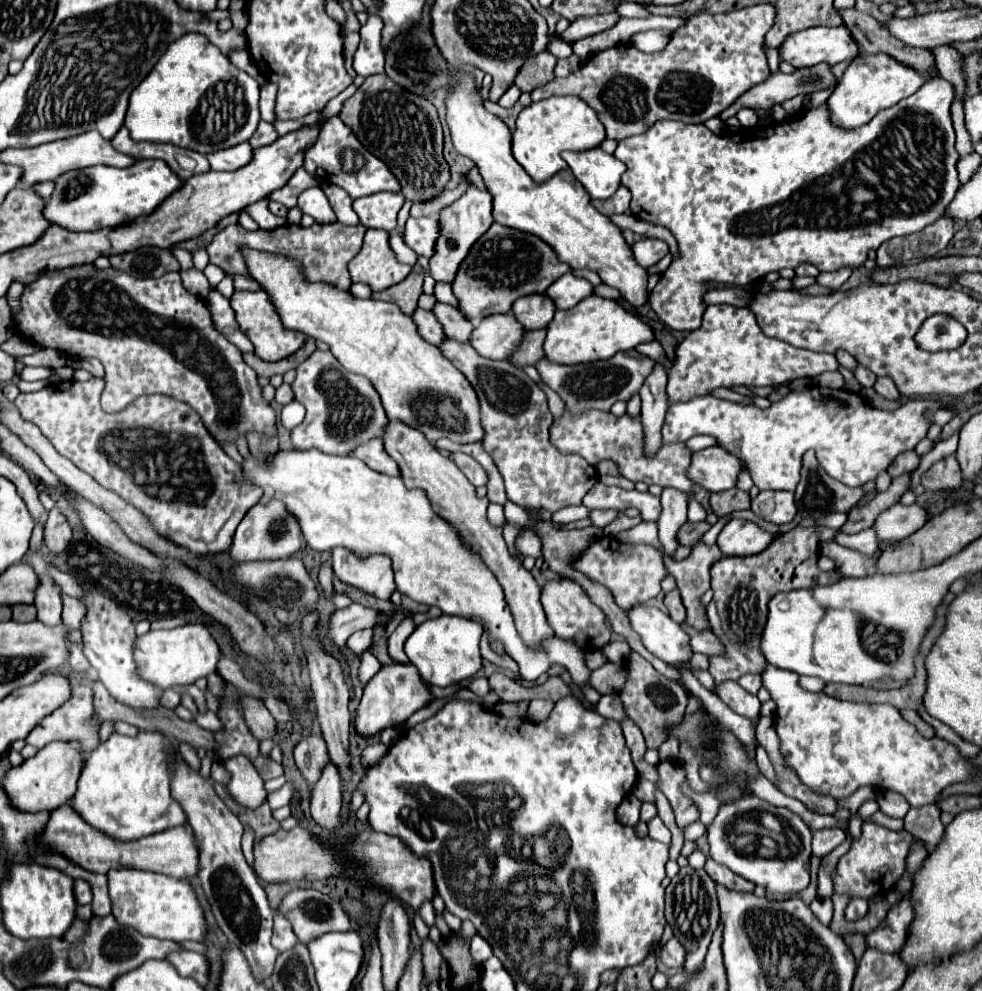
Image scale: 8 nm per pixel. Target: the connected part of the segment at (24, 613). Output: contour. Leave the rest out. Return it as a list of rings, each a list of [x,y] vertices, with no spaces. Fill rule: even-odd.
[[[25,604],[13,606],[13,620],[15,622],[31,622],[31,620],[35,620],[35,616],[37,616],[37,610],[35,610],[33,604],[29,604],[29,606],[25,606]]]

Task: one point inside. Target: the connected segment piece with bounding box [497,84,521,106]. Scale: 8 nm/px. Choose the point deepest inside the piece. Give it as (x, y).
(512, 95)

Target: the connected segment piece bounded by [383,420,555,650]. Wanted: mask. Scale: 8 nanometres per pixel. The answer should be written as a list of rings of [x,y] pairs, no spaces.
[[[391,420],[387,430],[385,430],[383,442],[385,442],[387,454],[401,466],[401,478],[403,478],[405,486],[425,490],[433,510],[445,522],[449,522],[453,528],[457,528],[463,542],[475,554],[479,554],[483,564],[495,574],[495,578],[499,580],[499,584],[505,592],[505,600],[509,602],[509,608],[511,608],[511,614],[515,618],[515,626],[517,626],[521,640],[525,642],[525,646],[539,650],[543,640],[547,640],[555,634],[547,622],[545,610],[543,610],[541,600],[539,600],[541,588],[535,582],[535,578],[531,576],[531,572],[525,570],[523,564],[509,552],[509,548],[503,540],[501,528],[489,524],[489,520],[487,520],[489,500],[479,498],[475,492],[475,486],[465,478],[465,474],[457,468],[457,464],[453,460],[441,456],[437,452],[437,448],[433,444],[429,444],[429,440],[419,430],[413,430],[411,426],[405,426],[403,422]]]

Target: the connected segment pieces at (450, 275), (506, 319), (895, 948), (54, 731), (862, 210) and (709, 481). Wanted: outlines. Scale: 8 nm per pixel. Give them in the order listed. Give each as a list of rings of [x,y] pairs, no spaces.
[[[473,186],[457,202],[453,202],[449,208],[445,208],[441,212],[441,238],[437,240],[437,250],[435,250],[433,258],[429,260],[431,276],[435,278],[435,282],[453,284],[453,280],[457,276],[457,270],[459,270],[461,262],[465,260],[465,256],[469,254],[471,246],[489,230],[491,224],[493,224],[491,194],[489,192],[479,192]]]
[[[491,314],[485,316],[473,330],[469,344],[485,358],[507,360],[509,354],[519,346],[525,328],[515,320],[513,314]]]
[[[905,896],[899,904],[895,904],[887,918],[881,922],[873,934],[867,934],[867,944],[881,952],[901,952],[909,938],[909,926],[915,918],[913,898]]]
[[[81,684],[74,686],[72,690],[71,702],[63,704],[63,710],[55,710],[46,716],[41,724],[36,726],[27,736],[27,744],[35,746],[37,750],[45,748],[51,742],[67,742],[67,740],[79,740],[83,746],[83,752],[91,752],[99,746],[99,726],[91,724],[93,722],[93,698],[91,698],[91,686]]]
[[[939,76],[939,78],[929,80],[925,86],[921,86],[921,90],[917,90],[913,96],[897,102],[891,108],[881,110],[867,124],[851,128],[851,130],[845,130],[845,128],[841,130],[841,126],[835,126],[829,118],[827,102],[823,102],[821,106],[803,110],[801,112],[803,116],[799,116],[799,120],[787,120],[787,122],[777,122],[777,124],[769,124],[769,126],[753,126],[749,130],[741,130],[735,134],[713,134],[703,124],[697,126],[697,124],[683,124],[683,122],[675,122],[675,120],[659,120],[653,126],[649,126],[649,130],[645,130],[643,134],[629,136],[629,138],[621,140],[615,150],[615,156],[627,166],[627,170],[621,176],[621,184],[627,186],[633,194],[633,200],[631,200],[633,216],[653,222],[653,224],[667,226],[673,232],[673,236],[677,238],[677,244],[681,250],[681,258],[671,262],[667,272],[661,274],[661,286],[651,292],[651,296],[649,296],[651,308],[657,312],[657,316],[669,328],[691,332],[701,326],[701,318],[705,312],[705,304],[703,304],[701,296],[707,292],[707,286],[705,286],[707,280],[751,284],[751,282],[763,278],[767,272],[779,272],[781,268],[795,268],[803,262],[815,264],[821,272],[837,270],[847,264],[857,268],[867,260],[867,252],[871,248],[879,248],[883,242],[887,242],[895,236],[907,236],[913,232],[921,232],[925,226],[929,226],[935,220],[939,220],[941,216],[945,216],[947,206],[951,204],[951,200],[955,198],[955,194],[961,186],[957,172],[955,172],[955,164],[957,164],[959,156],[955,152],[955,130],[953,130],[953,122],[951,122],[953,100],[955,100],[955,88],[951,86],[951,82],[947,82]]]
[[[711,446],[691,454],[687,478],[705,490],[709,488],[729,490],[735,486],[739,472],[741,472],[739,458],[727,454],[719,446]]]

